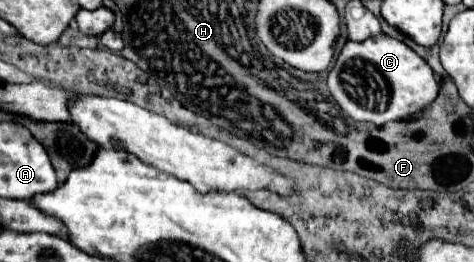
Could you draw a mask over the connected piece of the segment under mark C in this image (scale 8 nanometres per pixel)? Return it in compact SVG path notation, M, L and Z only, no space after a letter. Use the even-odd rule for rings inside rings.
M383 33L361 43L347 41L329 73L327 85L333 99L351 119L371 121L375 125L415 117L439 93L433 69L403 41Z

